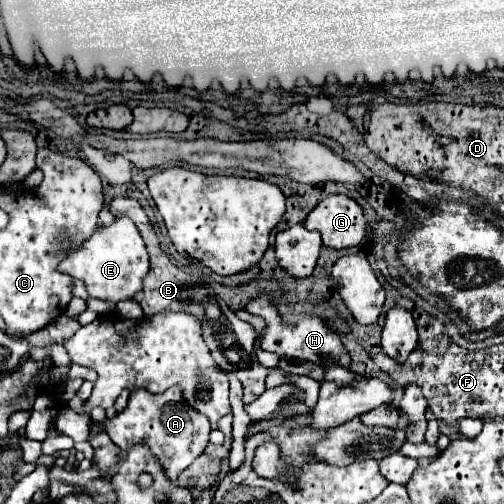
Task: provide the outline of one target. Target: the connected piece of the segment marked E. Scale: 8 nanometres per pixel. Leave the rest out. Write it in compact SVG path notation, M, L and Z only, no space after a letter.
M127 217L115 219L111 225L99 227L79 251L69 253L61 263L59 269L75 279L81 279L87 287L89 299L101 299L119 303L129 299L133 293L143 289L143 279L149 273L149 255L145 241L135 227L135 223Z

